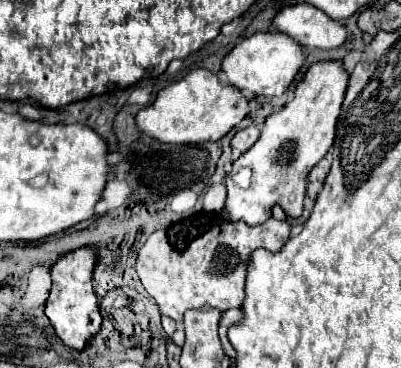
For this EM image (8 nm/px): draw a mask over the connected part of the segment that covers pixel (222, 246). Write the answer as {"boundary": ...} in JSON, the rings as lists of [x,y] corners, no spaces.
{"boundary":[[[270,218],[264,224],[258,226],[248,226],[246,222],[222,222],[212,226],[208,232],[204,232],[202,236],[198,236],[196,240],[192,240],[192,244],[186,250],[176,250],[170,242],[166,232],[158,230],[154,232],[146,244],[140,248],[138,252],[138,278],[142,282],[142,286],[146,288],[146,292],[156,300],[156,304],[160,306],[160,312],[164,316],[170,316],[176,322],[184,322],[184,312],[190,308],[218,308],[220,312],[230,310],[230,308],[240,308],[244,302],[244,286],[246,286],[246,272],[248,272],[248,260],[250,254],[258,248],[266,248],[266,250],[280,250],[286,242],[290,240],[290,224],[288,220],[276,220]]]}

